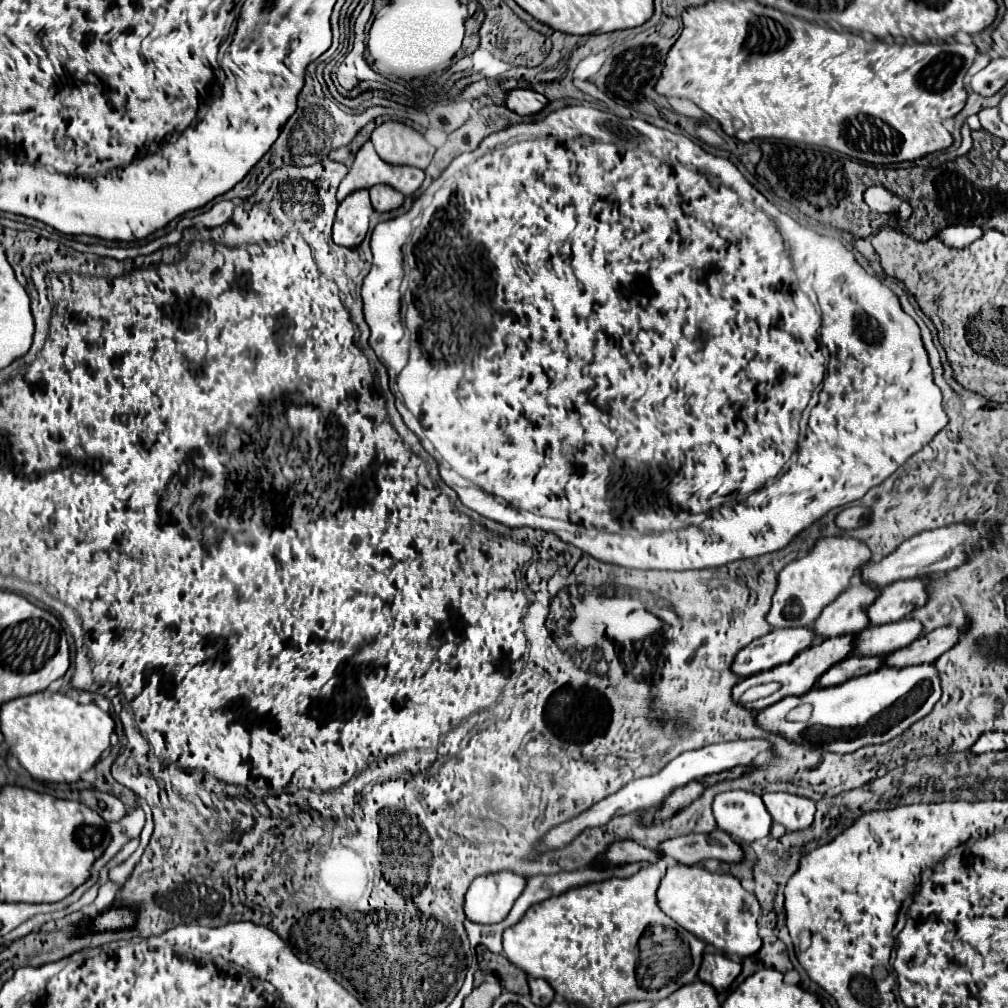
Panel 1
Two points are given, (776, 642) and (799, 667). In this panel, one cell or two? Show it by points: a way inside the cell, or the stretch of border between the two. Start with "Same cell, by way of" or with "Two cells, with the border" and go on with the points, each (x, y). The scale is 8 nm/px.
Two cells, with the border (743, 678), (771, 670), (780, 664), (787, 664), (800, 652), (813, 646), (815, 641), (817, 641)

